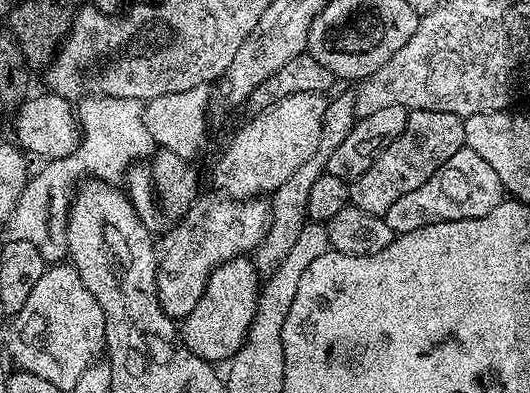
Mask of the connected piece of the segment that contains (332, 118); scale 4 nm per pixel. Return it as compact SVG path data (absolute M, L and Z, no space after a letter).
M348 92L348 94L338 94L334 99L331 97L324 110L324 124L316 152L312 152L312 156L308 156L308 160L304 160L304 164L300 164L300 168L296 168L296 172L292 172L292 176L288 176L288 180L284 180L284 184L280 184L280 188L274 191L268 204L270 225L266 228L262 243L252 251L252 261L263 279L267 280L280 268L285 256L299 239L300 232L308 225L306 209L312 184L315 180L320 180L320 176L326 173L328 156L332 156L332 152L336 152L336 148L340 148L340 140L346 139L348 132L352 132L355 121L354 94Z

